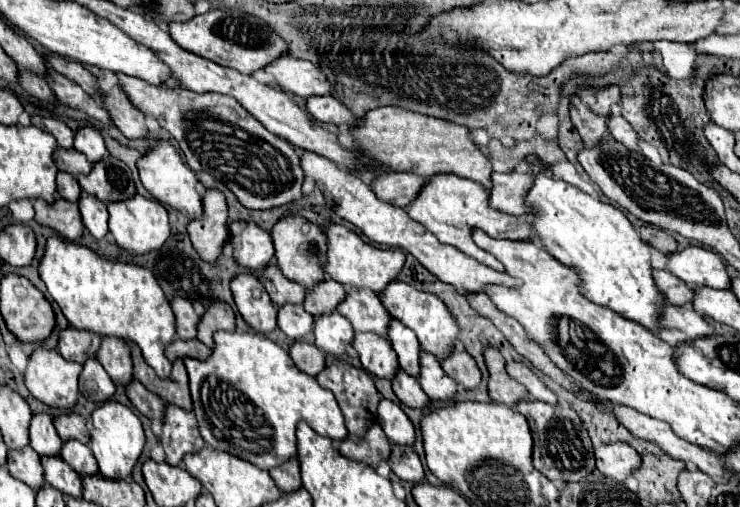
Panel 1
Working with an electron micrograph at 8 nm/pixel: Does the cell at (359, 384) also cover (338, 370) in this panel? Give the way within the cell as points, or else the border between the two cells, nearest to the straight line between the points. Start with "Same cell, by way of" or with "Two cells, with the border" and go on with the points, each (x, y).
Same cell, by way of (350, 378), (347, 372)

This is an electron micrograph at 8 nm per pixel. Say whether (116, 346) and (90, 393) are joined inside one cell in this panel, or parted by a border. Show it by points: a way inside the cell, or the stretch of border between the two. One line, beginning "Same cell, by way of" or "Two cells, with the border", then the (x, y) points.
Two cells, with the border (96, 358), (117, 385)

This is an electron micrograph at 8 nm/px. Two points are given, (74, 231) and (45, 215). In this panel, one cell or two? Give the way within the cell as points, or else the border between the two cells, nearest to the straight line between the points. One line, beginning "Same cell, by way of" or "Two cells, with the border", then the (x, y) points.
Same cell, by way of (66, 231)

